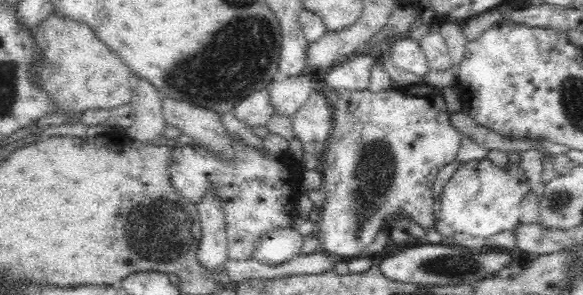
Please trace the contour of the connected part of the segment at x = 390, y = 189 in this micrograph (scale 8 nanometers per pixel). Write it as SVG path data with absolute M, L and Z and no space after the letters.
M424 82L422 96L391 88L380 92L341 90L332 97L332 132L320 163L323 174L322 191L325 203L319 213L316 235L320 245L316 252L325 252L345 261L361 257L374 242L379 230L401 217L411 219L426 229L421 242L441 244L442 235L434 228L433 212L437 201L433 196L433 182L438 171L457 157L463 134L452 124L441 90Z

